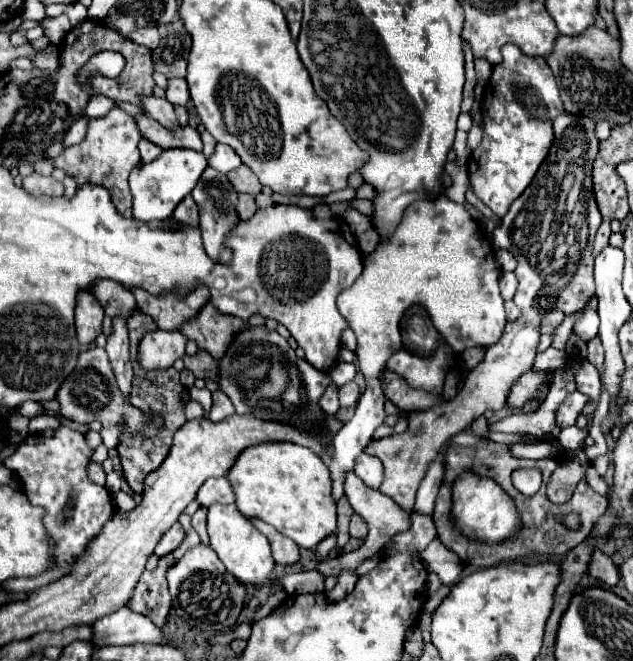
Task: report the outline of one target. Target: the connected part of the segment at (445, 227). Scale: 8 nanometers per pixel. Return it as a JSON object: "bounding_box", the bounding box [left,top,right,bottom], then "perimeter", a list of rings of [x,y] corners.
{"bounding_box":[328,195,506,499],"perimeter":[[[438,195],[436,199],[420,199],[406,207],[396,231],[388,235],[366,259],[364,259],[364,271],[354,281],[352,287],[344,289],[338,295],[338,311],[346,317],[350,329],[358,337],[358,369],[366,377],[366,393],[360,397],[360,403],[356,407],[354,417],[338,431],[334,439],[334,455],[328,463],[328,469],[332,473],[332,495],[334,499],[340,499],[344,495],[344,475],[354,467],[356,457],[366,449],[370,443],[374,431],[384,423],[384,393],[378,383],[378,373],[384,369],[386,361],[392,353],[396,353],[403,347],[400,319],[402,315],[412,307],[420,305],[426,309],[428,317],[432,319],[436,331],[444,335],[444,341],[456,351],[462,353],[470,347],[492,347],[496,343],[506,327],[506,315],[504,315],[504,299],[498,289],[500,279],[500,267],[494,261],[494,247],[492,241],[486,237],[486,233],[480,229],[480,225],[470,217],[470,213],[450,201],[446,195]]]}

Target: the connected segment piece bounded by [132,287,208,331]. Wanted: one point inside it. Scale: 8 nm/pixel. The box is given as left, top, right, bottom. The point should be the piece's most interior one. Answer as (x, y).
(170, 312)

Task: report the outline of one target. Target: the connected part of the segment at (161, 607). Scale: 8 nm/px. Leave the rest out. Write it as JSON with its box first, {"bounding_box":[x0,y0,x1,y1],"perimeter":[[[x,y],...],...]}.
{"bounding_box":[130,519,200,627],"perimeter":[[[182,519],[182,527],[186,531],[186,539],[182,543],[182,547],[178,547],[174,553],[160,557],[158,567],[154,571],[144,571],[134,595],[130,599],[130,609],[146,615],[148,619],[152,619],[152,623],[156,623],[158,627],[162,627],[168,619],[168,611],[170,611],[170,593],[168,593],[168,581],[166,581],[166,571],[168,567],[172,567],[172,563],[176,563],[176,559],[184,557],[184,553],[188,553],[188,549],[196,547],[200,543],[200,537],[196,535],[190,519]]]}

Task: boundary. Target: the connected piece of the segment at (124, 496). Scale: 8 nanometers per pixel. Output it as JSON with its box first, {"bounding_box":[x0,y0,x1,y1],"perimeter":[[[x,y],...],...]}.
{"bounding_box":[114,491,136,511],"perimeter":[[[118,491],[114,495],[114,503],[116,503],[118,511],[132,511],[136,507],[136,501],[128,493],[124,493],[124,491]]]}

